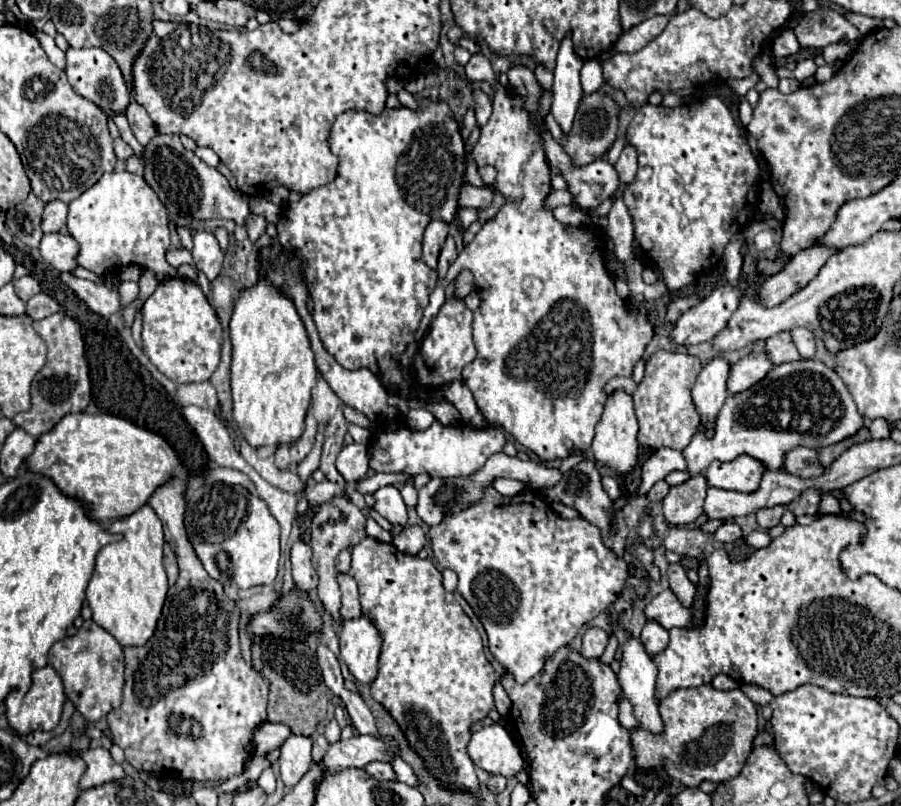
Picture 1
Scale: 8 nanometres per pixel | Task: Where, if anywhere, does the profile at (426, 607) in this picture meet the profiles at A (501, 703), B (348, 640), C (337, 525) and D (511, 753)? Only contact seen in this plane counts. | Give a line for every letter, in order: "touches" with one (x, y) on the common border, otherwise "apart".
A: touches (493, 696)
B: touches (381, 644)
C: touches (358, 543)
D: touches (468, 753)

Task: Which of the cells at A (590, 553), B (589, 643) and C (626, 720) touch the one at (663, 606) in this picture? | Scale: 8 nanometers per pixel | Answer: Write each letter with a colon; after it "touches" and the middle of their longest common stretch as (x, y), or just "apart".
A: apart
B: apart
C: apart

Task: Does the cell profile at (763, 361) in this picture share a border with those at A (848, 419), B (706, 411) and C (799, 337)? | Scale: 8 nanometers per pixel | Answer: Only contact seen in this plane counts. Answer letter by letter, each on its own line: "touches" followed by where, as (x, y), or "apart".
A: touches (754, 383)
B: touches (727, 379)
C: apart

